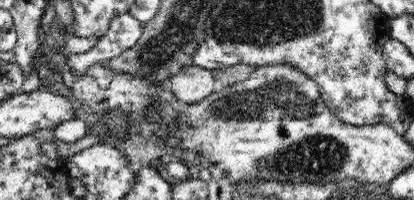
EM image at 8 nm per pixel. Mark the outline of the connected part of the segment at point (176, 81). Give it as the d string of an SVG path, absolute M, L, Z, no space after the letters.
M194 65L184 67L176 75L170 76L171 90L181 105L193 105L212 94L214 74L210 70Z

